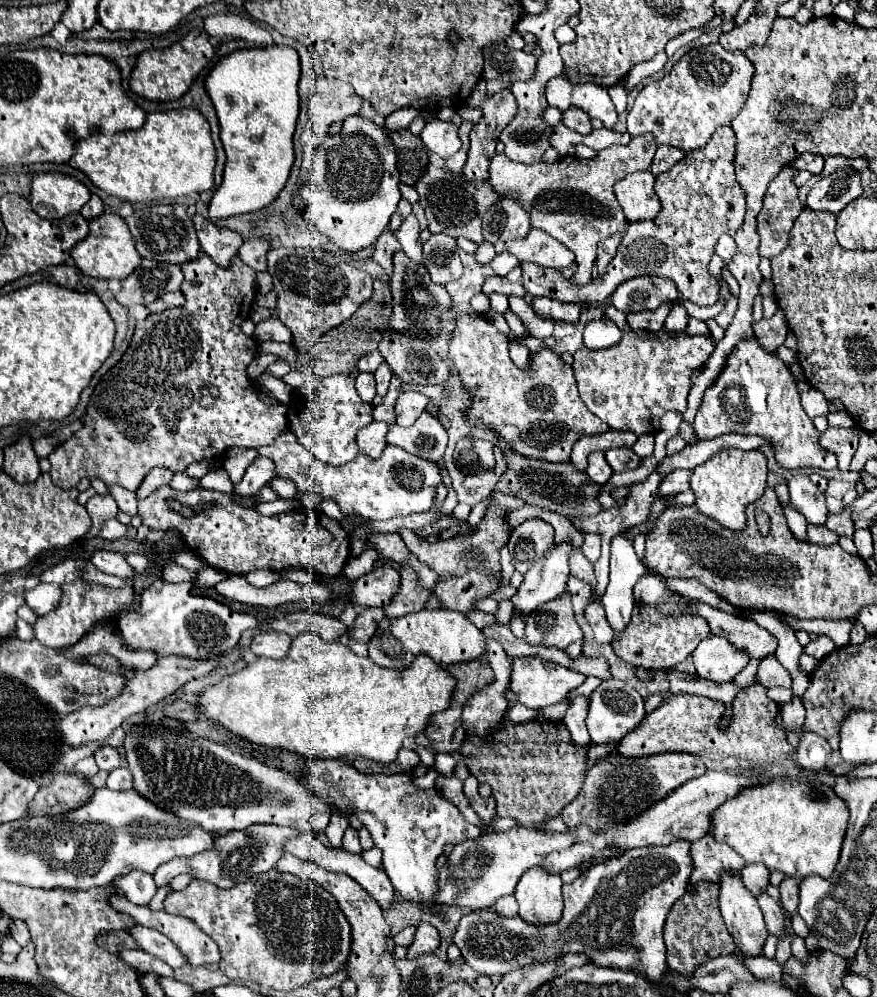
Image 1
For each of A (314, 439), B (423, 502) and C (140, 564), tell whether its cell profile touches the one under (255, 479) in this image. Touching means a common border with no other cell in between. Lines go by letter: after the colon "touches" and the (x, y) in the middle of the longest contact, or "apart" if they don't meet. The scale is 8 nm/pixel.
A: apart
B: touches (272, 462)
C: apart

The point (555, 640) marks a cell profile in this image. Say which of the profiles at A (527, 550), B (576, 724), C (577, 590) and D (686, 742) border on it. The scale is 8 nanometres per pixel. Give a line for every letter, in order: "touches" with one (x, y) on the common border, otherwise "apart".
A: apart
B: apart
C: touches (575, 613)
D: apart

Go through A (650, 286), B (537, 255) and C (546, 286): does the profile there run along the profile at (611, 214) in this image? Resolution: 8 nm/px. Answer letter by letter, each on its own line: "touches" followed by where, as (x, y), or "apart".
A: apart
B: touches (557, 241)
C: touches (579, 283)

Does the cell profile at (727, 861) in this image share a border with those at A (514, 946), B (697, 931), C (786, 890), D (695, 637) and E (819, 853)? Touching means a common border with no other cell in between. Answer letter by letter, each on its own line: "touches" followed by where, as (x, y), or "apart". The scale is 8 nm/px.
A: touches (692, 860)
B: touches (707, 881)
C: apart
D: apart
E: touches (729, 845)

